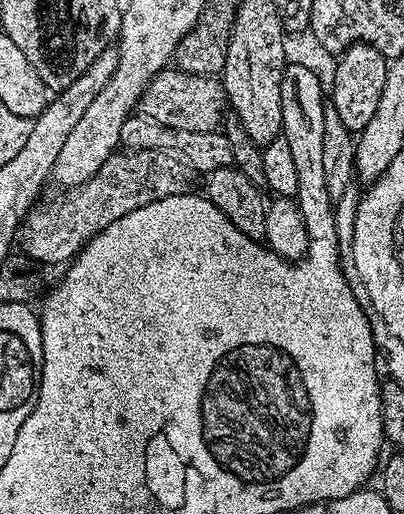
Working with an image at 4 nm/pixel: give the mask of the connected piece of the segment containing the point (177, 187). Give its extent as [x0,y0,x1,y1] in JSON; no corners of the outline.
[20,148,193,266]

